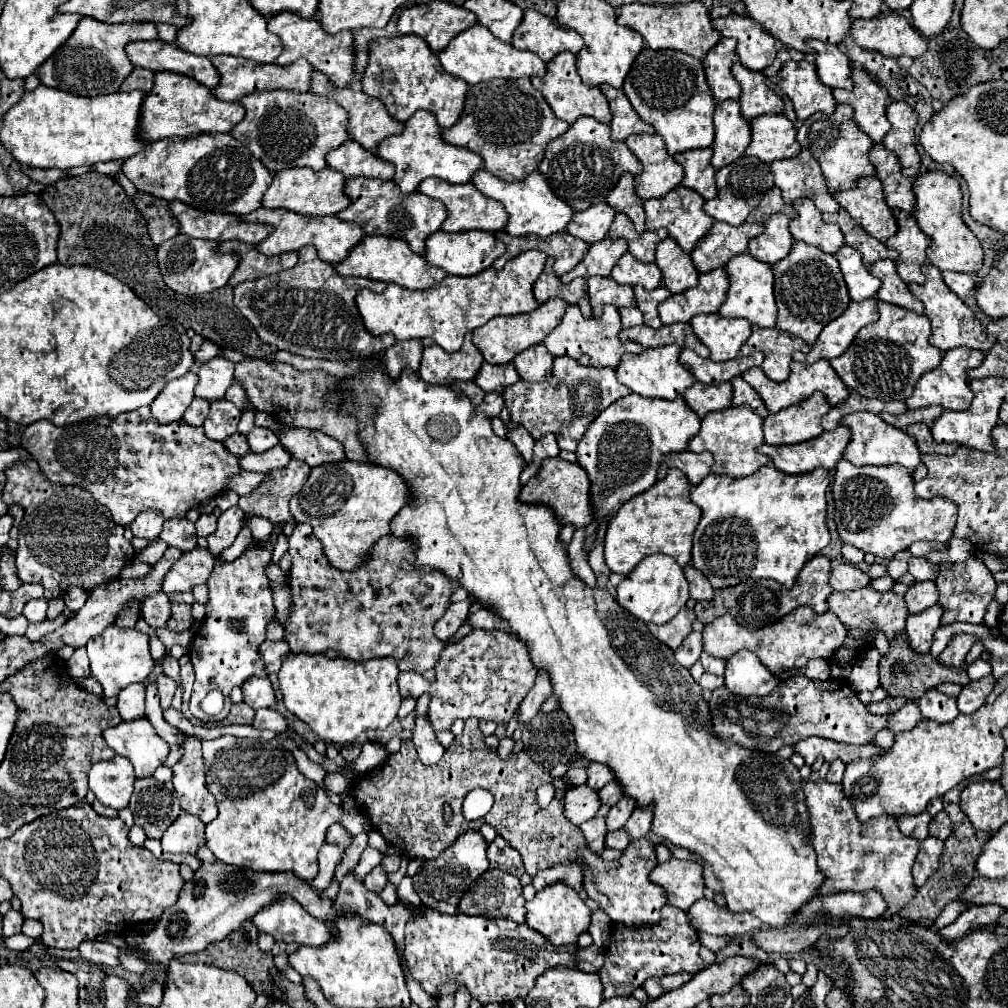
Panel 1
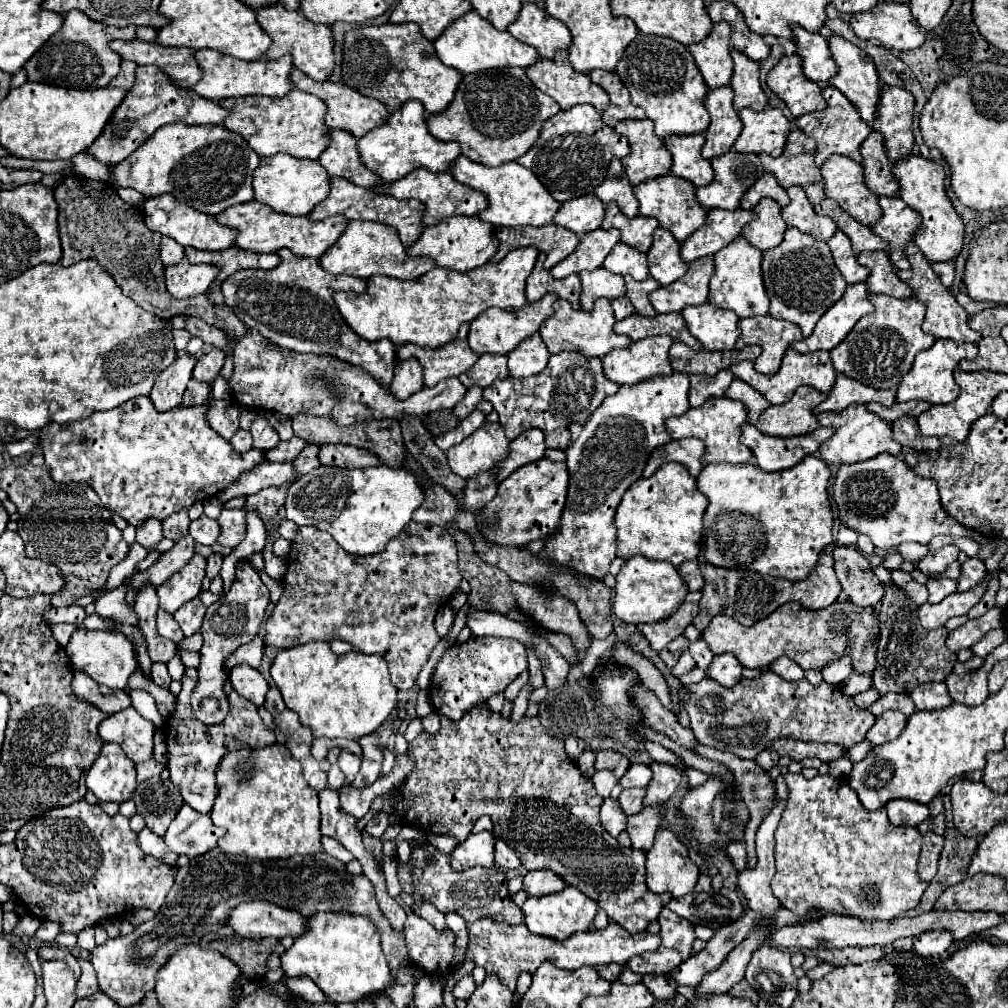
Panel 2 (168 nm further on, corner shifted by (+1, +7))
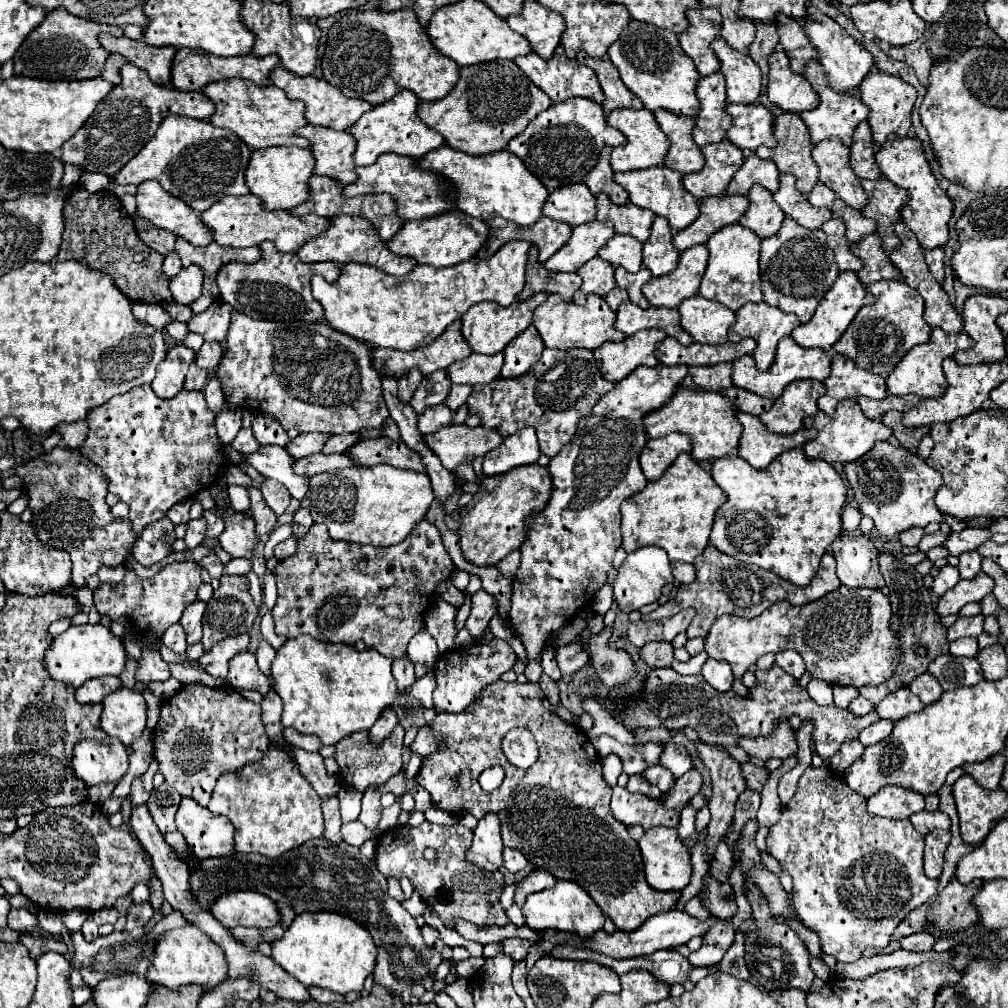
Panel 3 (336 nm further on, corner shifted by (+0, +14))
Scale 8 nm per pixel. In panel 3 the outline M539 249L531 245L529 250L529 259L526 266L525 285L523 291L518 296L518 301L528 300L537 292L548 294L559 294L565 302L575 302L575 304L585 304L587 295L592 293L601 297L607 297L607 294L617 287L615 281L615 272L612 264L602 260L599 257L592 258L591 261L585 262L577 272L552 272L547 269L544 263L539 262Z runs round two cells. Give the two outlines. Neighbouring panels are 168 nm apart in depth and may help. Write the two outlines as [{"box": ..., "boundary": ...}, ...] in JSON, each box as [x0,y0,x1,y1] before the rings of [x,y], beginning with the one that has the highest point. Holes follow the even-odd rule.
[{"box":[518,245,582,302],"boundary":[[[531,245],[526,266],[525,285],[518,301],[528,300],[537,292],[559,294],[563,301],[571,302],[574,292],[581,287],[582,278],[578,272],[552,272],[539,262],[539,249]]]},{"box":[572,257,617,305],"boundary":[[[599,257],[585,262],[577,270],[579,276],[582,278],[582,284],[574,292],[572,301],[575,304],[583,305],[585,304],[587,295],[591,295],[592,293],[601,297],[607,297],[607,294],[617,287],[614,269],[612,264]]]}]

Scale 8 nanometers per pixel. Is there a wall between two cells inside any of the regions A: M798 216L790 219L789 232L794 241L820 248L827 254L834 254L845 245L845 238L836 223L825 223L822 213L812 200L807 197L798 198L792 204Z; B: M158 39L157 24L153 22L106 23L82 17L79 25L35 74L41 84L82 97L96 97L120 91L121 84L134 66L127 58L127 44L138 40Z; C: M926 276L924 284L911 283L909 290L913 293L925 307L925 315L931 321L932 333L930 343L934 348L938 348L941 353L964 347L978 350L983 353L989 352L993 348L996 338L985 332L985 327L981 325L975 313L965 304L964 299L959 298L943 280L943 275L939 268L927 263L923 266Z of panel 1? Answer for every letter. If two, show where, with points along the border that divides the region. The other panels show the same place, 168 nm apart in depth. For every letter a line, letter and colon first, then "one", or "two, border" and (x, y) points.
A: one
B: one
C: one

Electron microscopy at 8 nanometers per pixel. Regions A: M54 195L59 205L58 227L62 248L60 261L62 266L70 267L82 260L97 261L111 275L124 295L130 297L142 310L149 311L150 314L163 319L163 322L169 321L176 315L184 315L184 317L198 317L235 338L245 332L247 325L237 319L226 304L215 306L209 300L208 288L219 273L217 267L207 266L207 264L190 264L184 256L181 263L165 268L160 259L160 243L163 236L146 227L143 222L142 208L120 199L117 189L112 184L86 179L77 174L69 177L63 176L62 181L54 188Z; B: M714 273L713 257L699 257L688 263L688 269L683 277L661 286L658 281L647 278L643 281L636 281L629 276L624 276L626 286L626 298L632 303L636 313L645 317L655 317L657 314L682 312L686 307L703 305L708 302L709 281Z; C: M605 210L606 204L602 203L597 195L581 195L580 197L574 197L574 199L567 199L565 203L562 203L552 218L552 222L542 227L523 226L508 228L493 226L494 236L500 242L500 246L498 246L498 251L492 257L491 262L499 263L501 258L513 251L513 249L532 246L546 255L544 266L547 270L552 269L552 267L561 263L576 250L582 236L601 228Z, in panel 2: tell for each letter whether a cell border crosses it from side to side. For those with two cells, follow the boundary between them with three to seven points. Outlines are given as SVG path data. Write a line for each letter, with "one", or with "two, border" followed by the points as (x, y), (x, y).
A: two, border (165, 268), (165, 288), (171, 296), (181, 299), (208, 292)
B: two, border (660, 286), (647, 296), (651, 306), (657, 313)
C: two, border (552, 222), (565, 226), (579, 239)

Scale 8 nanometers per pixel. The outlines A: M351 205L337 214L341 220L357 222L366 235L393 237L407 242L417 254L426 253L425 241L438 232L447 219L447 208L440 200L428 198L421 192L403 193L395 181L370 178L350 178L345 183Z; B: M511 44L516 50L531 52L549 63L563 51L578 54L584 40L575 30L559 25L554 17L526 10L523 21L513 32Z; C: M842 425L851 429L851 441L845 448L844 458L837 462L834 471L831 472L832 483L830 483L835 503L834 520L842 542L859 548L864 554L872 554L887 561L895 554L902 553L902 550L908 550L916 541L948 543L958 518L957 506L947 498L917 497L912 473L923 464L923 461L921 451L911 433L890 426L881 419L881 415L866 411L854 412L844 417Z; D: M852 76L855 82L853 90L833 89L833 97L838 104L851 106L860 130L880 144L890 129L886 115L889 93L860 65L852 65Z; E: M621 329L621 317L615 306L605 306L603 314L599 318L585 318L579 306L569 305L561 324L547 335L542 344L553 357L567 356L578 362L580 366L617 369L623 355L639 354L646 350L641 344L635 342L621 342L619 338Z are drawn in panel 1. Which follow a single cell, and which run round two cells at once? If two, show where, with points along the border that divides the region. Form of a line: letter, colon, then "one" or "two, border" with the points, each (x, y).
A: one
B: one
C: two, border (843, 458), (860, 466), (900, 464), (911, 473)
D: one
E: one

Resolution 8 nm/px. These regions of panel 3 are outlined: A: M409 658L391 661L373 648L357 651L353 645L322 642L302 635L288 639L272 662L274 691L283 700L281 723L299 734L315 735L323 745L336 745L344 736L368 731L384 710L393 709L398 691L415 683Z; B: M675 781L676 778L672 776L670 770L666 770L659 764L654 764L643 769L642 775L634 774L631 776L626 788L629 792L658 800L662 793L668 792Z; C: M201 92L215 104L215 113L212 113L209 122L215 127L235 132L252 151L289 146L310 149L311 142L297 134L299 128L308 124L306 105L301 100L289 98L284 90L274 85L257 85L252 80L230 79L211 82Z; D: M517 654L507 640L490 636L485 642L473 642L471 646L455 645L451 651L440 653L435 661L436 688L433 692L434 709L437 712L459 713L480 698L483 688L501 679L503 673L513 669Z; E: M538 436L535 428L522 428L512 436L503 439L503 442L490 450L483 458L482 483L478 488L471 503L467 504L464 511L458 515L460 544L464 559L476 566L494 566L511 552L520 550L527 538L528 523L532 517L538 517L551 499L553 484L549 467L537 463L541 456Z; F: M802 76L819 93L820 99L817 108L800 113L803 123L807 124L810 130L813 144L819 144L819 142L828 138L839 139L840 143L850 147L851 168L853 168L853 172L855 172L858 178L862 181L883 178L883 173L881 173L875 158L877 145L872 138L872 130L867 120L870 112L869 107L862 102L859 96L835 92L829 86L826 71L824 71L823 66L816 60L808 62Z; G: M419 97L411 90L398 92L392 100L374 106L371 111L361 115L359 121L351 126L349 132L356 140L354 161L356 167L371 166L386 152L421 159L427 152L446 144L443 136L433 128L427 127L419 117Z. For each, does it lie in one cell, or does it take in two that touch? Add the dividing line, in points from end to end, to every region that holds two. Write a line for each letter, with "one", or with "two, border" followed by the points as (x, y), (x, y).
A: two, border (393, 662), (391, 664), (391, 673), (398, 690)
B: two, border (642, 774), (652, 783), (662, 792)
C: one
D: one
E: two, border (536, 463), (512, 467), (502, 474), (484, 475)
F: two, border (866, 120), (862, 120), (854, 130), (850, 147)
G: one

